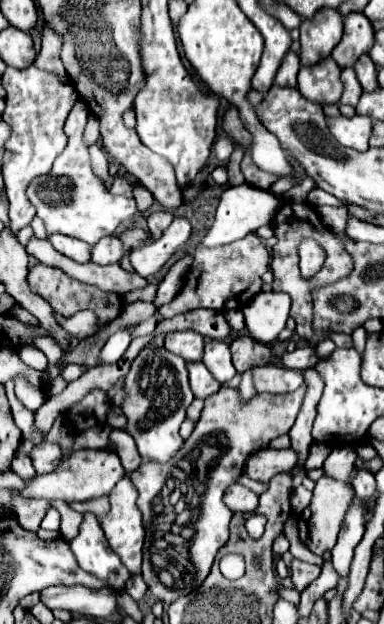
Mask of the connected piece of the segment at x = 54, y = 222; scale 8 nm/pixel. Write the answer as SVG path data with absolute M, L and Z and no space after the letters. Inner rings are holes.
M79 99L77 105L73 105L67 119L69 145L55 159L51 173L39 175L29 183L27 197L37 209L37 217L45 223L47 235L61 233L61 235L81 239L89 245L95 245L99 239L113 235L123 221L131 219L137 213L137 207L135 207L135 199L115 197L109 191L105 191L103 183L93 175L91 163L89 163L89 151L83 143L83 129L85 129L87 117L89 117L89 109Z

